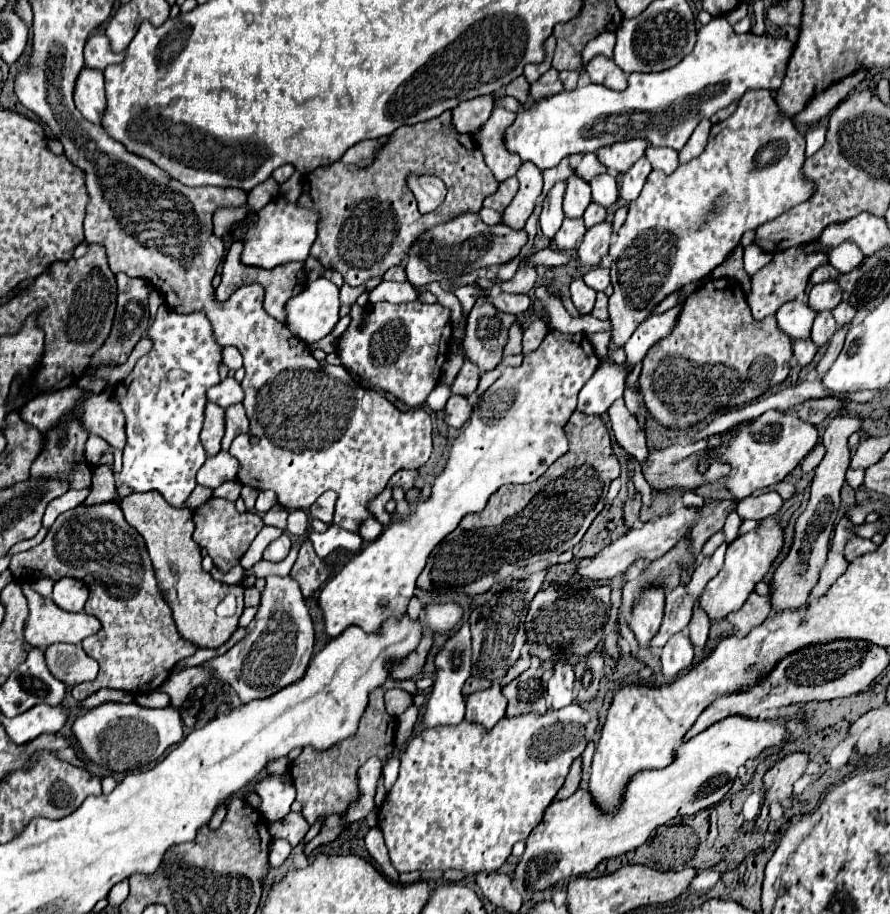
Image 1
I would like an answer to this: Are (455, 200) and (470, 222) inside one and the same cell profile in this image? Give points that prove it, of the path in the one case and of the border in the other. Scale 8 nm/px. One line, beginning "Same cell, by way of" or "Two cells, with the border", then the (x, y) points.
Two cells, with the border (417, 241), (428, 229), (433, 229), (433, 226), (443, 225), (443, 222), (452, 221), (453, 218), (459, 217), (464, 213), (479, 213)

